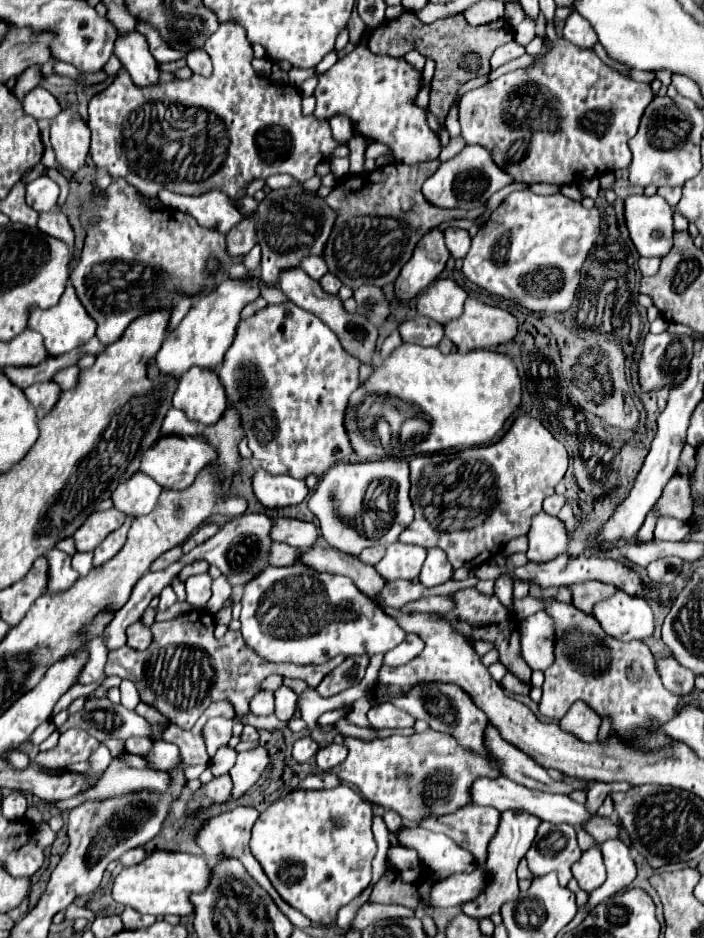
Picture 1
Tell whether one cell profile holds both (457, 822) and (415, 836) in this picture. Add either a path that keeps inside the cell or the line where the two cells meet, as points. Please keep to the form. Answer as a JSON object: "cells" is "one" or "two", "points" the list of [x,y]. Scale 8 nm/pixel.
{"cells":"two","points":[[419,826],[434,833],[447,835],[456,845],[472,853],[479,866]]}

